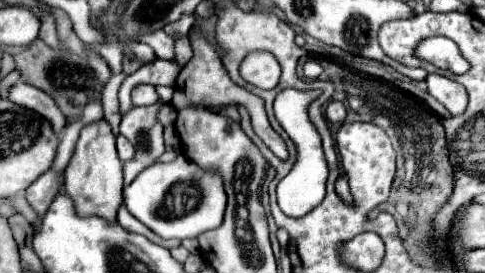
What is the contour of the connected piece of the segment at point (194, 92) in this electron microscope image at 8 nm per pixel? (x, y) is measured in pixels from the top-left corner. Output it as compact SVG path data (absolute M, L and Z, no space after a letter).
M191 29L191 45L193 45L193 57L191 61L181 69L179 77L177 77L177 85L175 85L175 95L173 95L173 105L175 109L181 109L183 105L205 105L205 107L225 107L225 105L243 105L247 107L251 123L253 123L253 130L261 139L263 143L279 157L285 159L285 143L283 139L271 129L271 125L265 110L265 103L261 97L249 93L247 89L239 87L237 83L231 81L229 73L225 71L219 53L215 51L213 45L209 45L205 41L205 37L201 35L199 29Z

